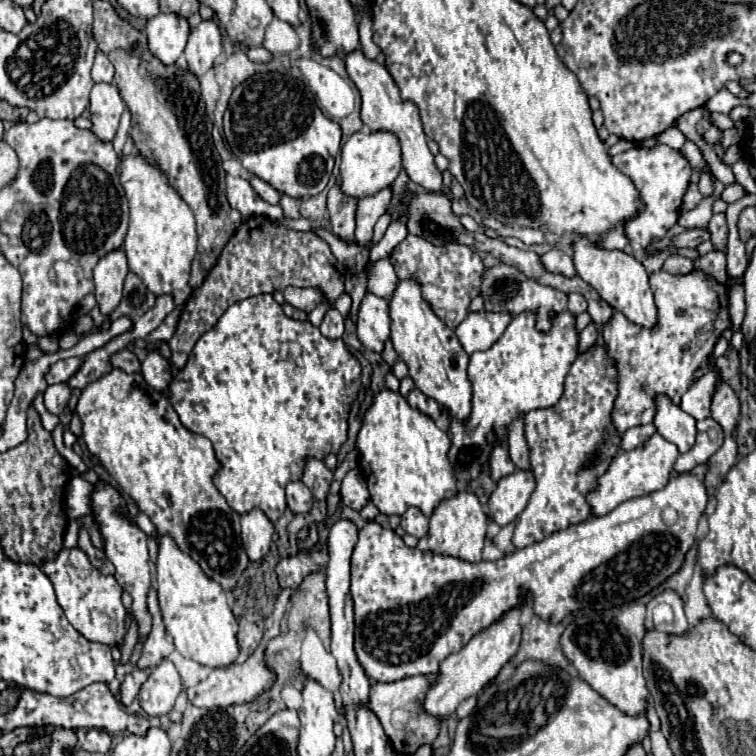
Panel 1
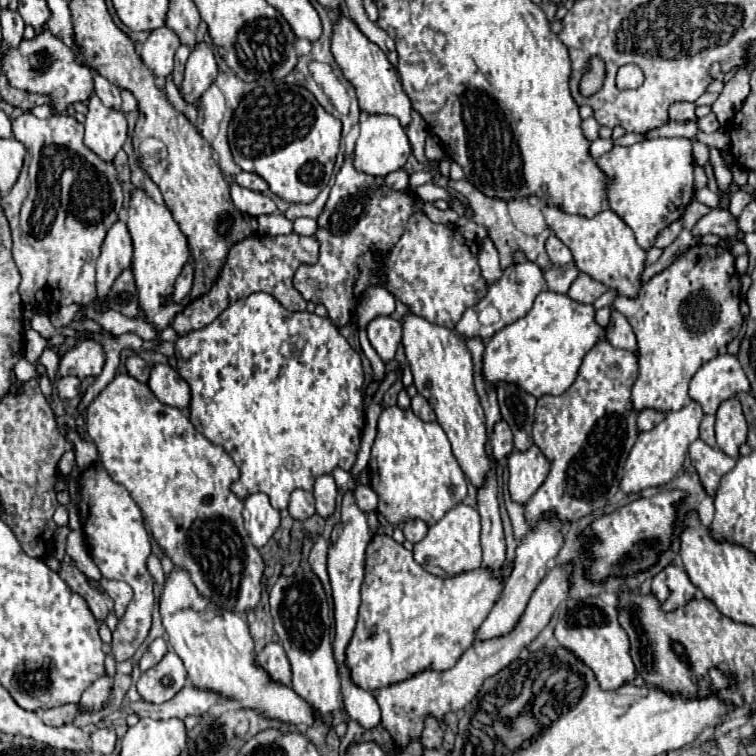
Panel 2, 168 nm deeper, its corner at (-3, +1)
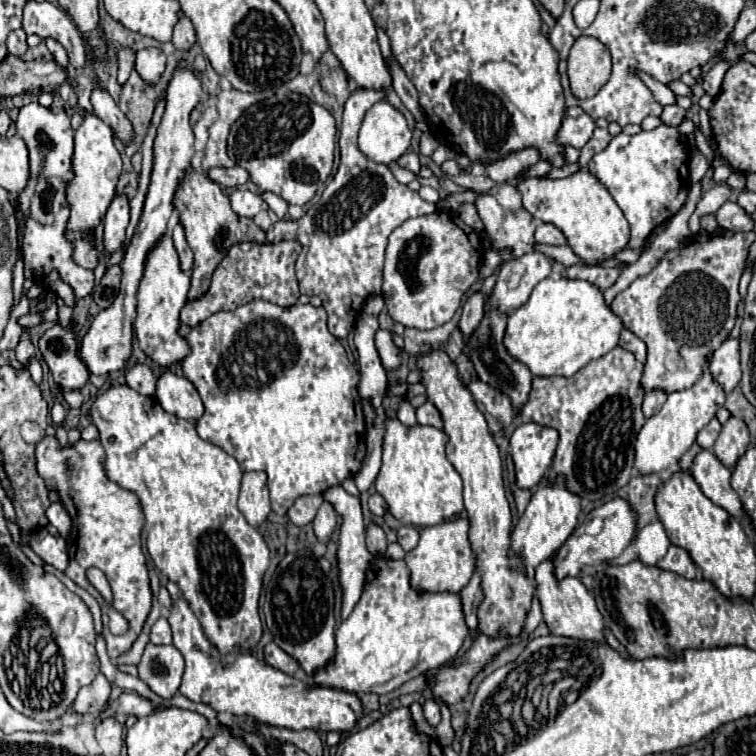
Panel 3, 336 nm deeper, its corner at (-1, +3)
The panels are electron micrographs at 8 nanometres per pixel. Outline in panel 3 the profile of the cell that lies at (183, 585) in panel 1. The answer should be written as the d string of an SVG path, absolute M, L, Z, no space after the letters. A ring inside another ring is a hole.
M177 598L171 604L169 626L173 632L173 646L185 658L185 674L181 684L181 694L193 702L203 702L215 712L229 712L235 716L251 716L261 724L291 728L291 730L337 730L349 732L361 718L363 708L355 694L337 688L325 688L313 684L311 680L299 680L273 666L261 662L245 650L235 650L235 664L225 666L219 660L217 648L207 640L193 608L185 598Z

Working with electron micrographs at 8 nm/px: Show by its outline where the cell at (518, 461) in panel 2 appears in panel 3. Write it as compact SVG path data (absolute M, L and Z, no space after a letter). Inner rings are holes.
M521 424L511 436L511 456L515 462L517 486L529 490L537 486L547 474L559 434L539 424Z

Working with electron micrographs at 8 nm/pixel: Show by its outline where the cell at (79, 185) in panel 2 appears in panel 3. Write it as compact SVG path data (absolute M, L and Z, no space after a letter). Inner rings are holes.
M31 102L19 110L17 116L17 134L25 140L27 146L39 146L41 148L41 172L37 178L37 190L31 198L29 206L29 218L37 224L37 232L33 230L29 234L23 234L21 244L21 258L25 264L25 278L31 278L39 282L41 278L47 278L51 270L59 272L59 278L73 288L77 298L85 298L91 294L95 286L93 270L81 268L77 262L73 262L73 244L65 238L65 226L69 220L69 202L65 198L65 186L69 186L69 178L73 178L73 134L69 116L65 110L51 112L49 108L43 108L37 102Z

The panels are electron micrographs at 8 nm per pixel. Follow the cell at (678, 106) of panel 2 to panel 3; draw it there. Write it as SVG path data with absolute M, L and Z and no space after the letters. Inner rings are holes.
M641 74L641 80L651 88L655 100L657 100L661 106L673 106L673 104L677 104L677 96L675 96L675 92L673 92L669 86L653 80L653 78L647 76L647 74Z

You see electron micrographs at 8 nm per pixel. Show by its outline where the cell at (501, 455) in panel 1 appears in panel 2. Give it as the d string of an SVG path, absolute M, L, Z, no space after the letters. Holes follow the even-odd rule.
M503 418L493 426L489 438L491 438L491 448L493 448L495 460L501 460L513 452L513 434L511 434L509 424Z

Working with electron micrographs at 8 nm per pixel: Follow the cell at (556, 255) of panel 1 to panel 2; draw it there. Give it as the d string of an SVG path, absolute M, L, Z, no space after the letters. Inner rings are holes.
M549 236L549 238L547 238L547 242L545 242L545 250L547 250L547 254L549 254L549 258L551 258L551 262L553 262L555 266L559 266L559 264L567 264L567 262L573 260L571 250L569 250L557 236Z

